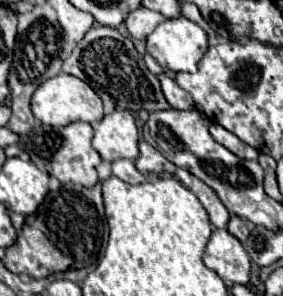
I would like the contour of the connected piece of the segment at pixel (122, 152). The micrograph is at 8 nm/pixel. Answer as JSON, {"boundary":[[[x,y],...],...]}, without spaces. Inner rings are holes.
{"boundary":[[[114,110],[112,114],[106,114],[96,126],[92,146],[106,162],[116,162],[120,158],[136,160],[138,128],[134,116],[128,110]]]}

